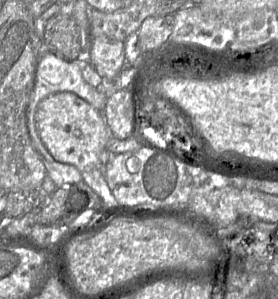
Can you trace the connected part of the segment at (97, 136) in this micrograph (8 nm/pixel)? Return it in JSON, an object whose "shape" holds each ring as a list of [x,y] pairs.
{"shape":[[[58,92],[47,96],[38,104],[35,122],[41,141],[56,161],[73,165],[82,172],[92,171],[93,168],[100,167],[101,160],[105,176],[105,165],[111,158],[107,152],[107,143],[113,136],[104,119],[104,111],[101,113],[74,93]]]}

